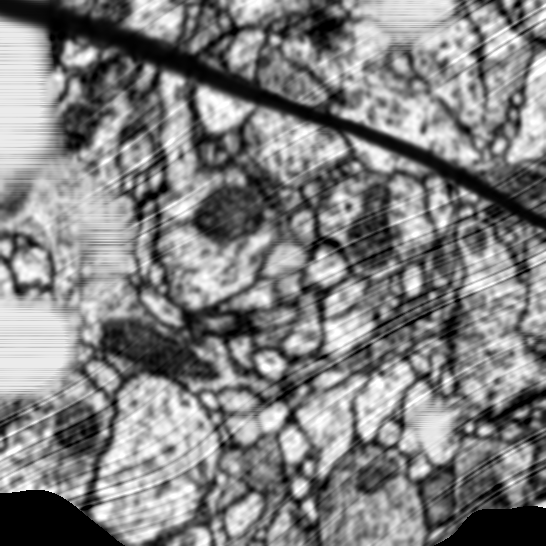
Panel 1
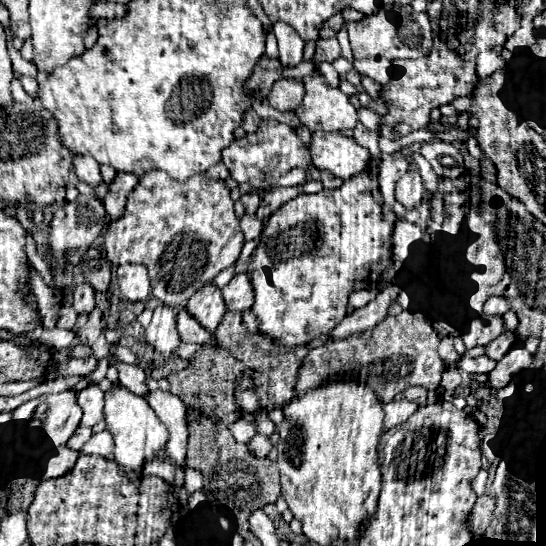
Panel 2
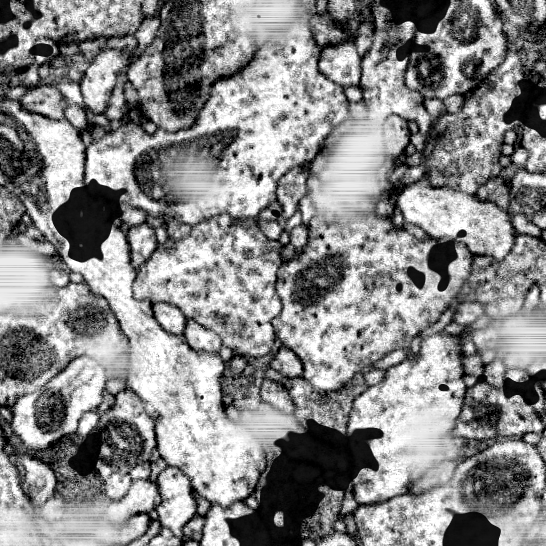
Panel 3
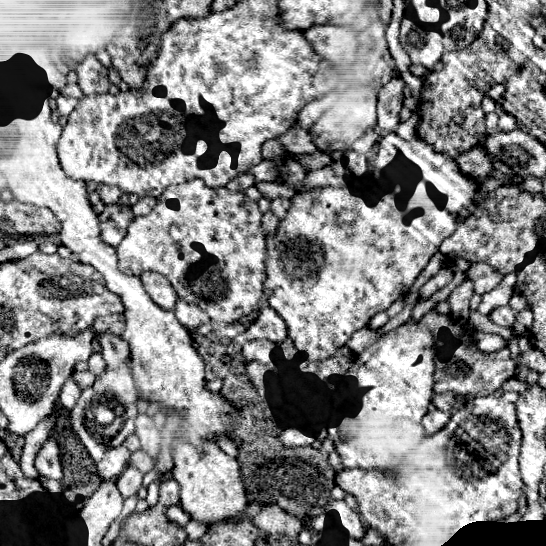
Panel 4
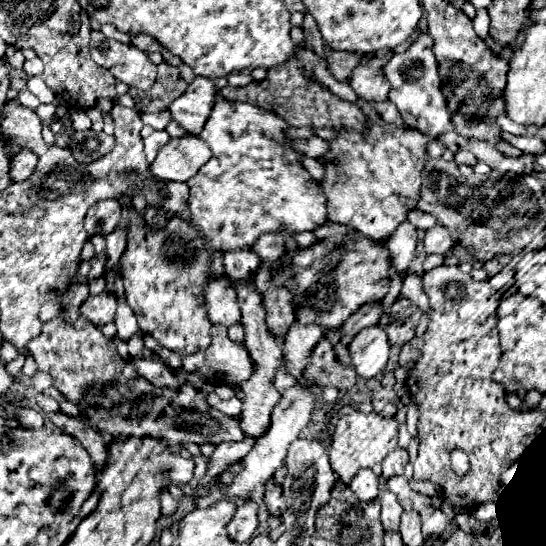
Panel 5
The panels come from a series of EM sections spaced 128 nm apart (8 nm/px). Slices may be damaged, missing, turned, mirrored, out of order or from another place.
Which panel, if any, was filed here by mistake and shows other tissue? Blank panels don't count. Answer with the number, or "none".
none

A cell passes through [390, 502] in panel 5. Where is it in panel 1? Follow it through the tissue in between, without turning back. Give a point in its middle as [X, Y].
[408, 443]

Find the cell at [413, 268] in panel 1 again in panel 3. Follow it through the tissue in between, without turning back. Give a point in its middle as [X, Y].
[167, 316]

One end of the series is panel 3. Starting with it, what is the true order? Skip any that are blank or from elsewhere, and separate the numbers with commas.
3, 4, 2, 1, 5

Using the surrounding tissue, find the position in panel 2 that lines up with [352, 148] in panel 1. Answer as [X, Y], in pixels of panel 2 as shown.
[204, 157]

